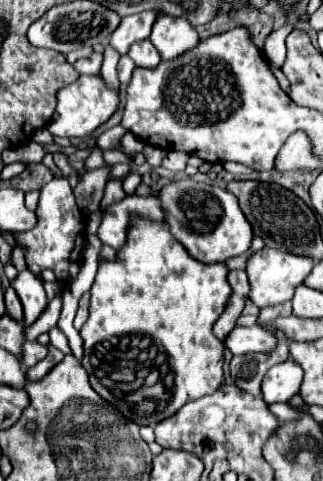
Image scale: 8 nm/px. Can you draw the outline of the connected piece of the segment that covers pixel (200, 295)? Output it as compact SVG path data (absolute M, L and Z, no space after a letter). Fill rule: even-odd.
M132 215L126 243L118 249L116 259L100 259L98 273L90 289L90 317L80 329L80 337L84 339L82 367L90 375L90 385L118 411L122 411L122 415L138 425L156 425L158 421L172 417L188 401L214 393L222 381L224 343L214 337L212 327L232 295L226 275L226 263L204 265L190 257L184 245L174 239L166 221L152 221L148 217ZM126 335L134 335L132 339L144 341L140 353L136 355L134 367L120 367L116 363L120 361L120 357L114 355L114 351L118 351L118 343L112 345L114 341L110 341Z

